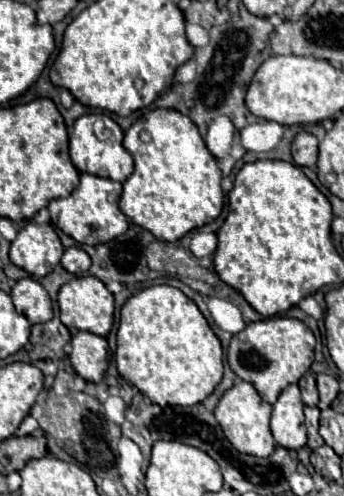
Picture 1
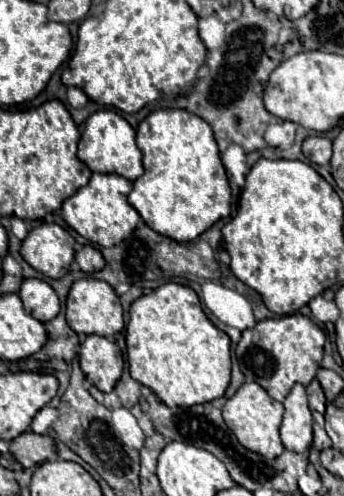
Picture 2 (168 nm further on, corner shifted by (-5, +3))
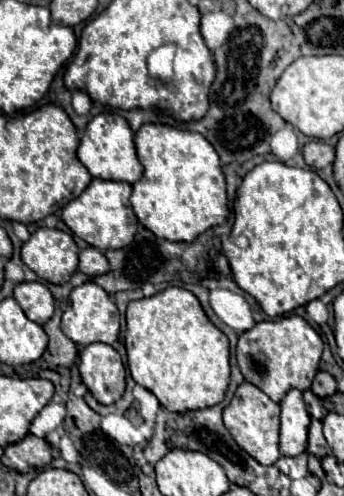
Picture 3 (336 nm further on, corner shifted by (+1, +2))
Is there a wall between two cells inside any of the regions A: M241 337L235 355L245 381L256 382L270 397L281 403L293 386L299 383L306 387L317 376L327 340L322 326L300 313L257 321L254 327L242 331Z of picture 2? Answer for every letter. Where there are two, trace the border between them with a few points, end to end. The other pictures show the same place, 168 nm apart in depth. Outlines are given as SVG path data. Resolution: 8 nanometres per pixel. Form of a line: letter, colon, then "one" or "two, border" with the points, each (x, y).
A: one

